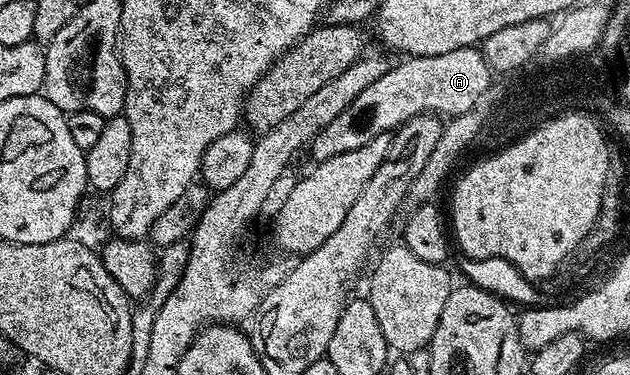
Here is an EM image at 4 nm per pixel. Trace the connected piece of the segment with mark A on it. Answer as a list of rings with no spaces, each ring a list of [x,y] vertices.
[[[476,46],[450,50],[446,54],[412,54],[401,60],[404,60],[401,64],[393,63],[391,70],[382,74],[374,86],[366,86],[366,90],[362,90],[362,94],[358,94],[358,98],[354,98],[354,102],[350,102],[350,106],[338,114],[338,118],[333,118],[328,125],[322,126],[322,130],[318,130],[310,145],[313,161],[338,158],[338,154],[346,154],[346,150],[358,150],[358,146],[366,146],[370,138],[378,134],[391,134],[415,116],[435,114],[441,118],[451,118],[466,114],[466,110],[470,110],[470,106],[474,106],[478,97],[494,82],[493,70],[486,62],[483,51]]]

